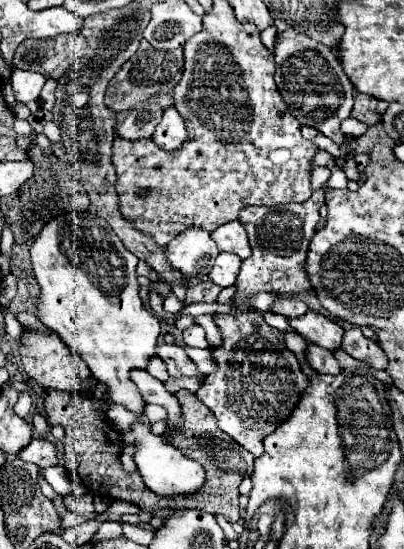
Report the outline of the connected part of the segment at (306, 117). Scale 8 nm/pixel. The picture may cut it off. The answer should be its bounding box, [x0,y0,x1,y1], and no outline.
[274,32,354,144]

